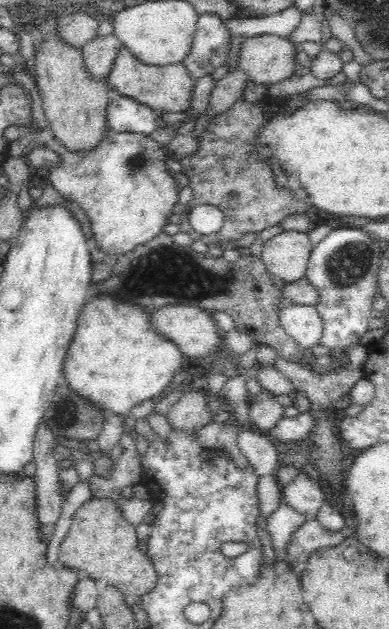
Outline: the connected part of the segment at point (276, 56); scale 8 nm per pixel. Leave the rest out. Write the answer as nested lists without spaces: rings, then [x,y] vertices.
[[[276,35],[244,37],[237,56],[237,69],[258,85],[270,86],[290,76],[298,49]]]

